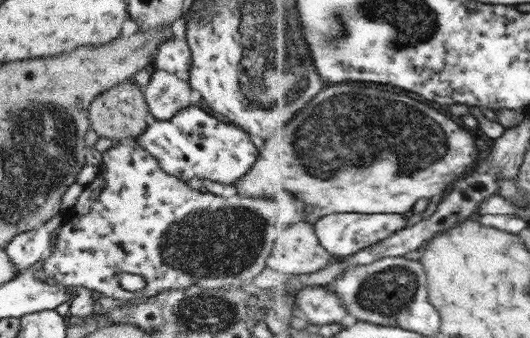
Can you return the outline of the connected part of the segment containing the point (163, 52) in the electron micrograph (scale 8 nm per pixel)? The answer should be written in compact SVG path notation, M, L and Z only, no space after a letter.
M173 37L165 40L153 55L151 69L167 71L186 80L191 63L191 54L185 39Z

